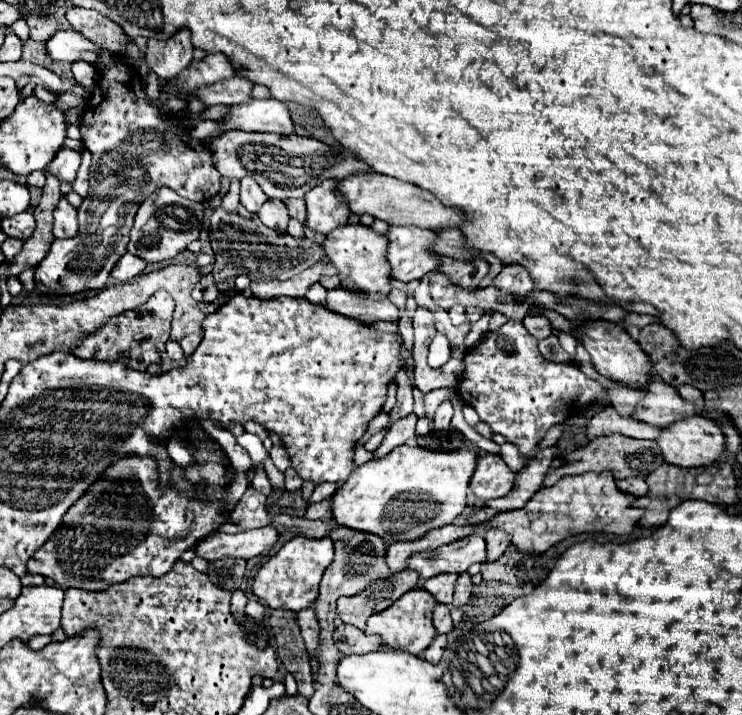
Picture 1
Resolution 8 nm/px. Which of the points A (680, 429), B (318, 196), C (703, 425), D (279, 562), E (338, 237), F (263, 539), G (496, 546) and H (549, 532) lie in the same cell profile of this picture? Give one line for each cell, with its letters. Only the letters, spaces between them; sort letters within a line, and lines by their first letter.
A C
B
D
E
F
G
H

